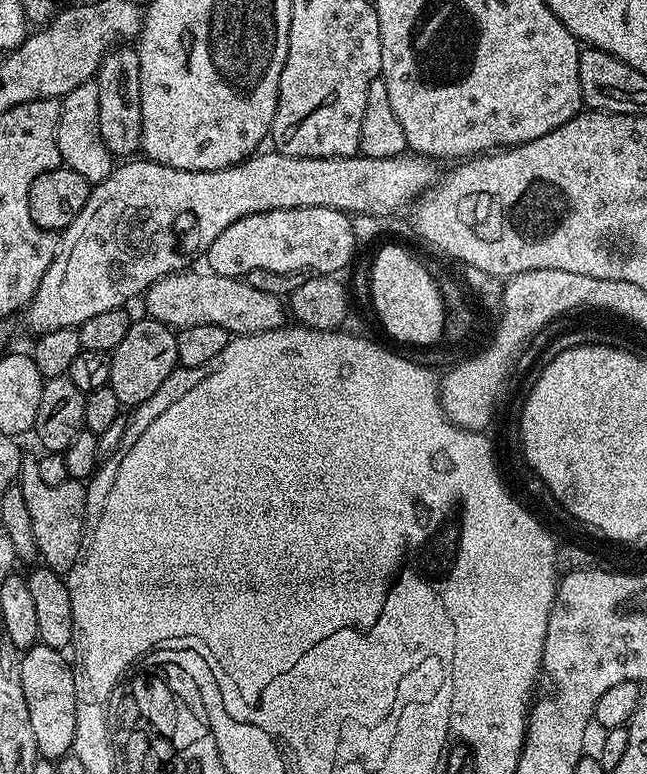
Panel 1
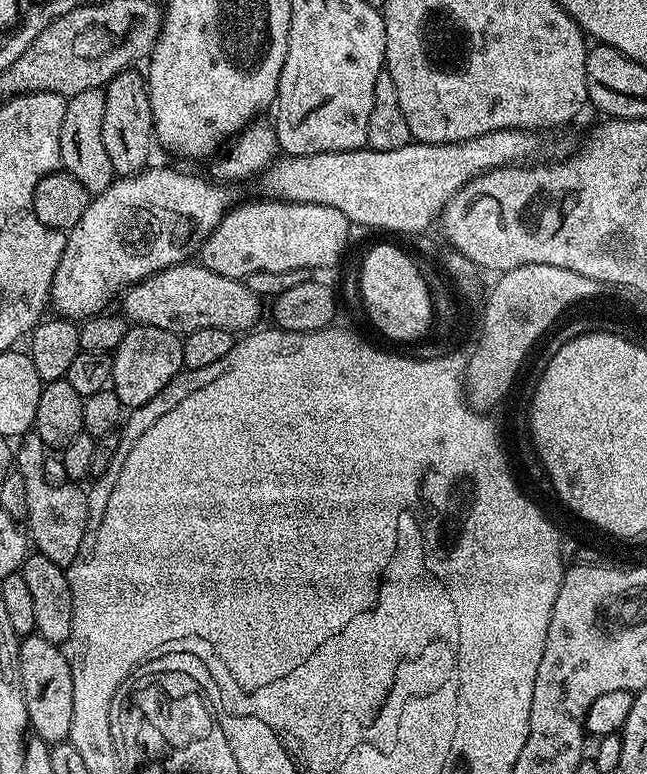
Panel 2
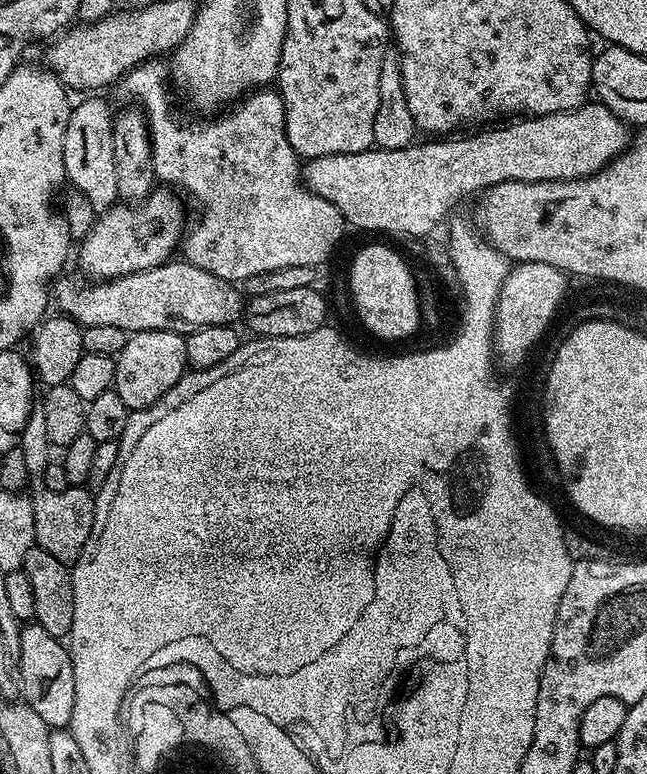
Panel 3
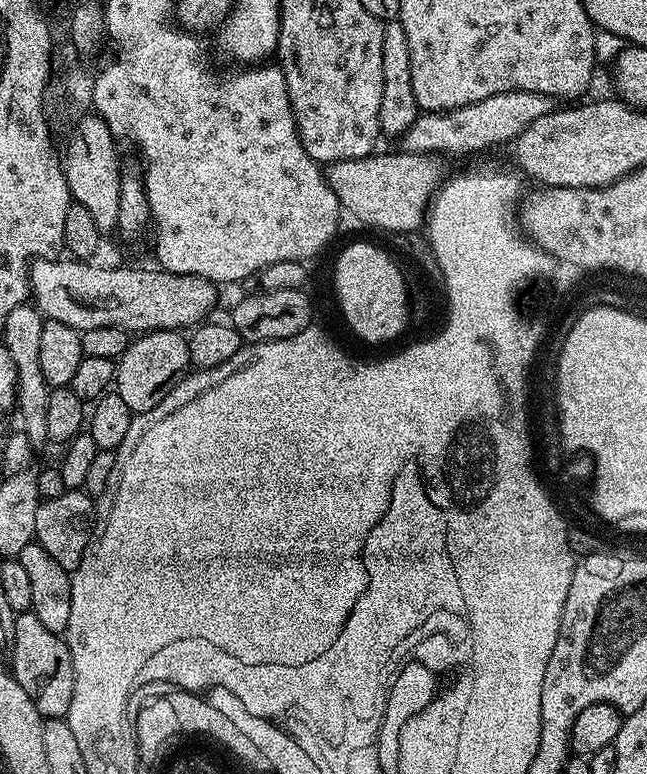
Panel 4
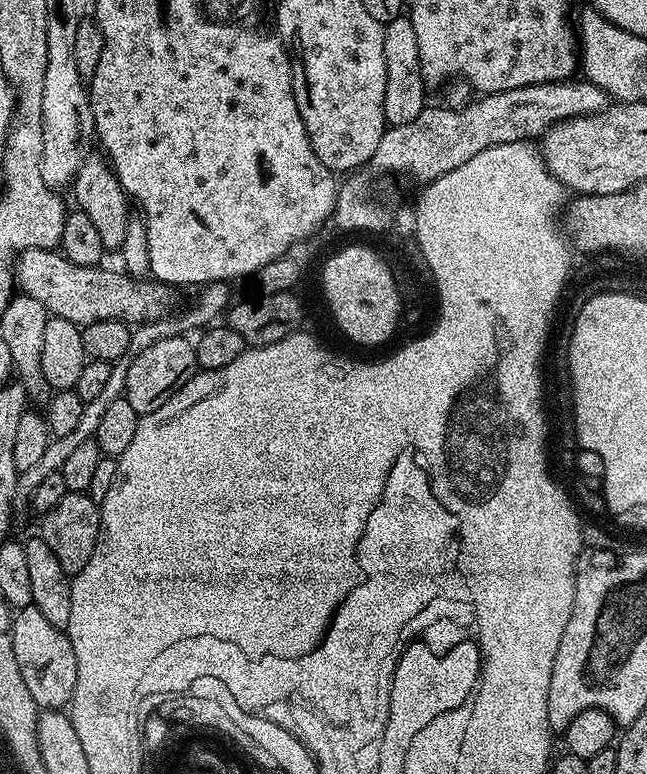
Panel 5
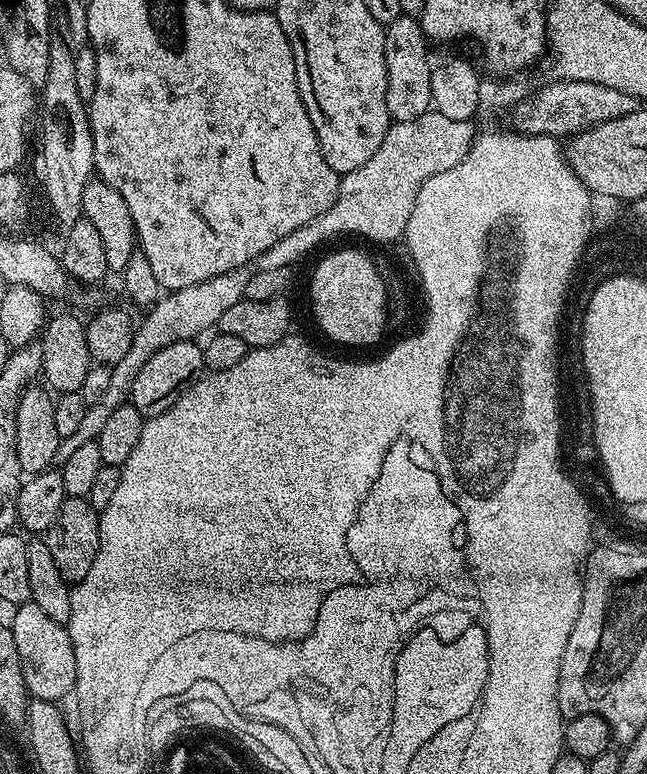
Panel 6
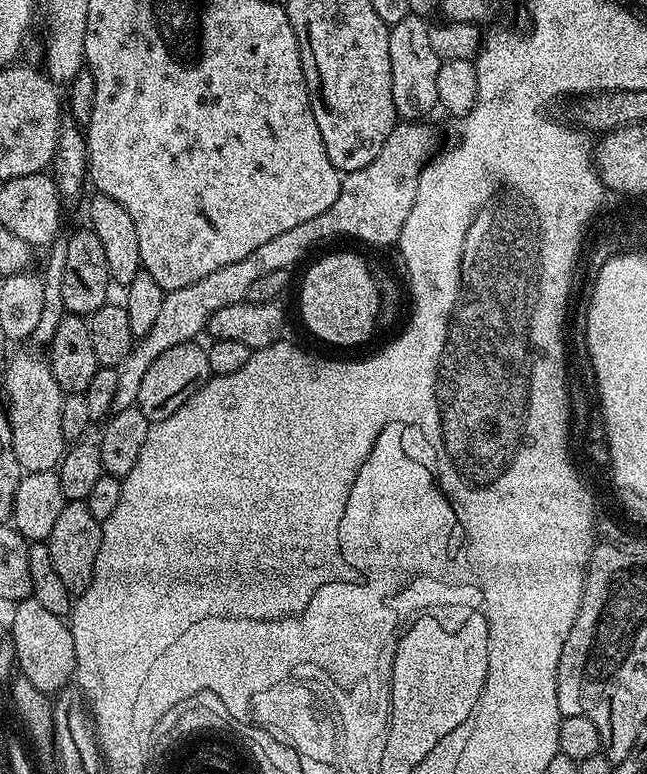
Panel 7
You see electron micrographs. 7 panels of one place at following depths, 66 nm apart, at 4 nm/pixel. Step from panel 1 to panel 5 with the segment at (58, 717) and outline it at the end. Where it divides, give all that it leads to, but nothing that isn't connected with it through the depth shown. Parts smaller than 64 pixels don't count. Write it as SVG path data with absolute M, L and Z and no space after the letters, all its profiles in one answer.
M21 608L13 615L10 625L14 654L18 658L18 670L22 670L22 682L34 697L41 710L64 710L72 703L78 678L78 662L74 658L74 646L67 631L52 625L37 608Z

